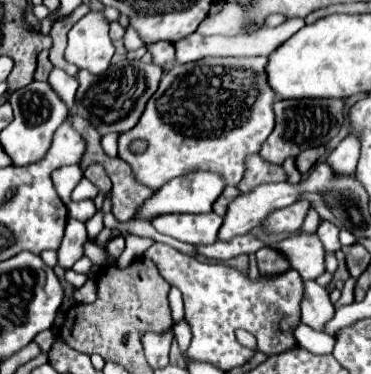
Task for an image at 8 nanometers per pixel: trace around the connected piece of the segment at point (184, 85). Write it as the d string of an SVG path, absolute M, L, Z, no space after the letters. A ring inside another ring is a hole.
M205 57L193 63L175 65L169 73L165 73L157 93L149 99L139 123L131 131L121 133L117 141L119 157L133 169L135 181L147 185L149 189L159 189L173 177L211 171L221 175L225 179L225 185L237 185L237 181L241 181L245 153L259 151L259 147L275 127L275 99L267 85L265 61L267 57ZM133 139L145 139L149 143L147 151L141 155L133 155L129 151L129 143Z

